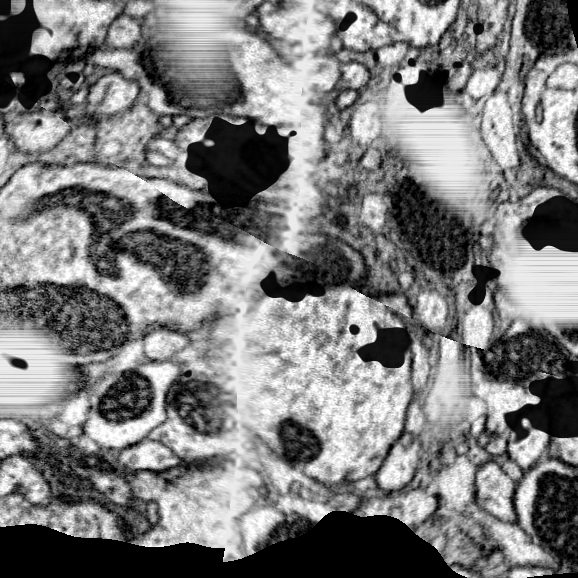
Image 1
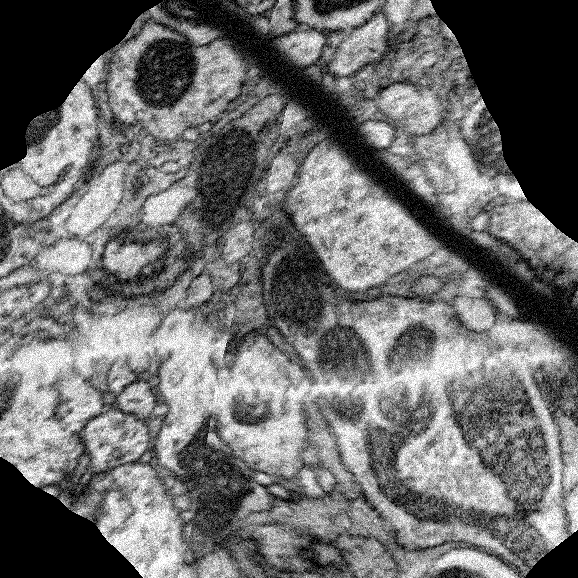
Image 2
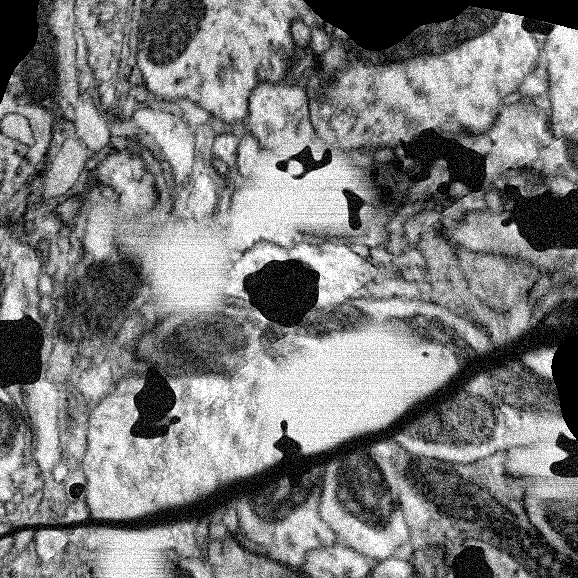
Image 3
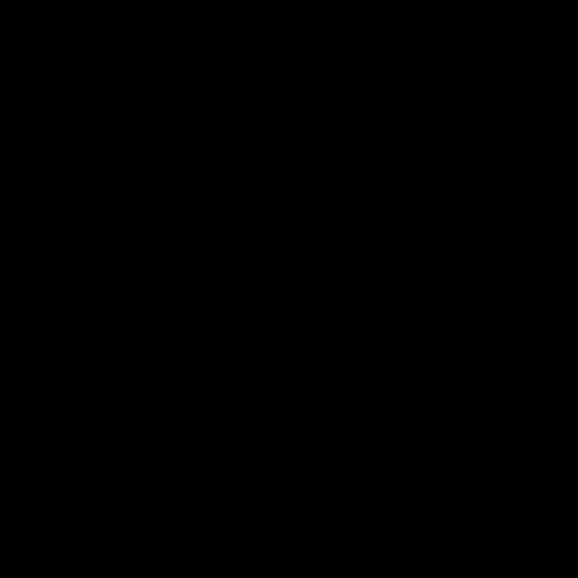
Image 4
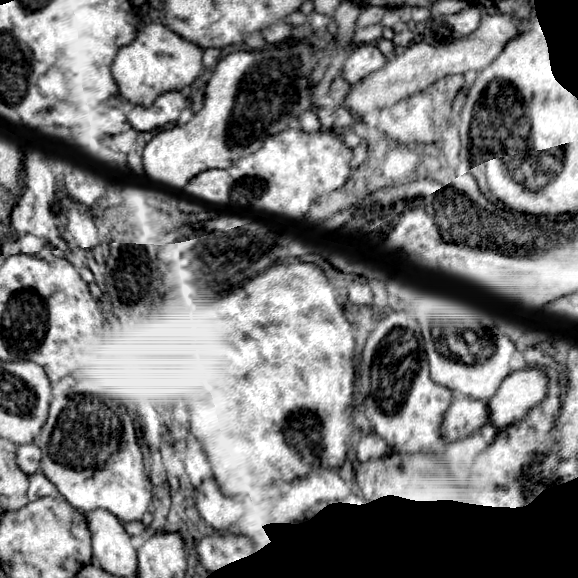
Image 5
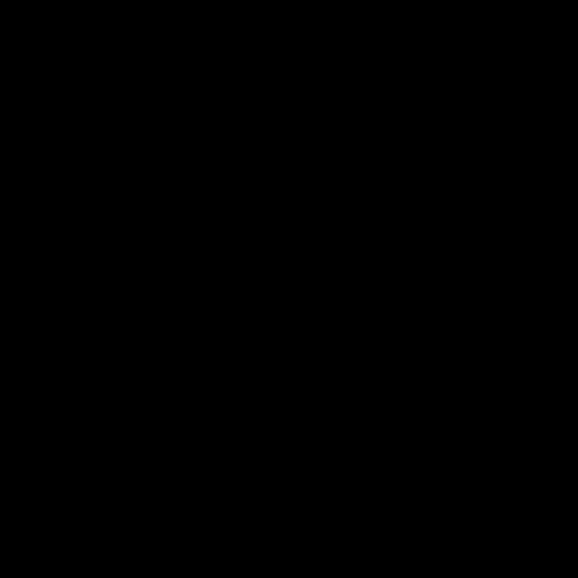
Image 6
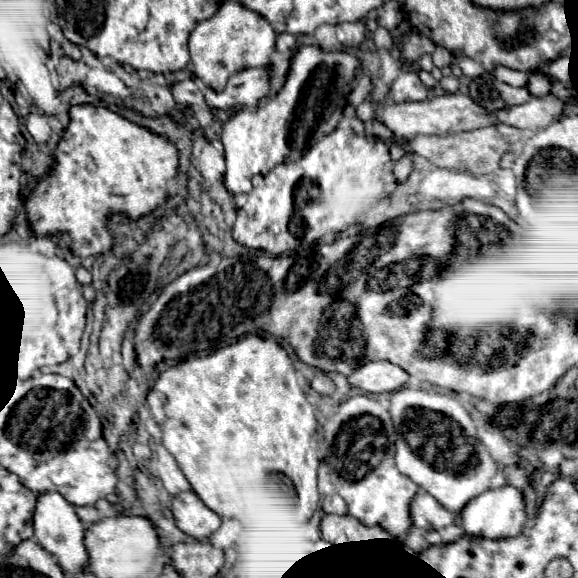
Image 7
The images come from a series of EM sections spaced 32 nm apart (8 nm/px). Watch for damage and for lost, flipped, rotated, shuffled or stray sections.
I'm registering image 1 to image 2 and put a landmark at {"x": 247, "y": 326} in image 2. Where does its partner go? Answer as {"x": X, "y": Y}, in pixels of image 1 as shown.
{"x": 336, "y": 212}

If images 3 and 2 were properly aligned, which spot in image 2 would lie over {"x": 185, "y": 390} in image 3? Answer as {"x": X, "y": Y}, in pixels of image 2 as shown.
{"x": 327, "y": 242}

